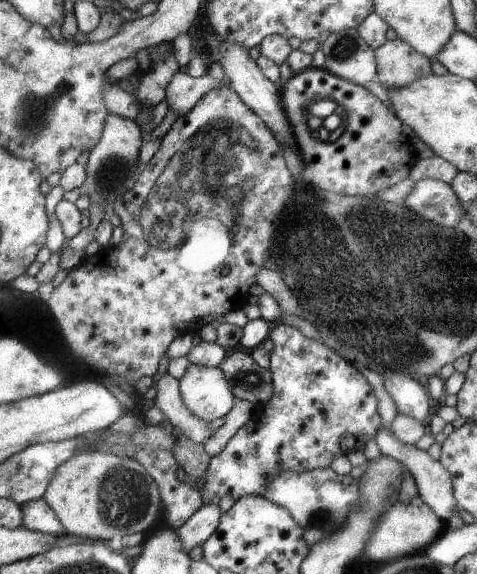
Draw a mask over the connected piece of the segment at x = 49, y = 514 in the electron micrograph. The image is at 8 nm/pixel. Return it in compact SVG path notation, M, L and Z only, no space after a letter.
M45 497L23 504L23 509L25 525L28 525L32 531L44 531L58 536L67 533L66 525Z

